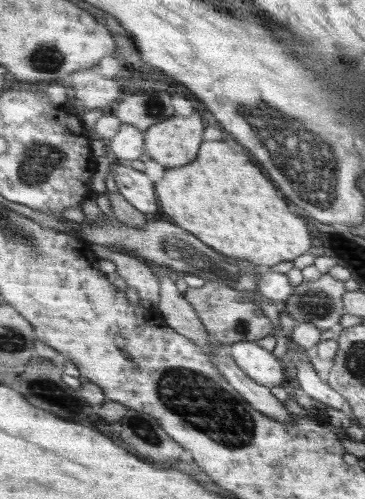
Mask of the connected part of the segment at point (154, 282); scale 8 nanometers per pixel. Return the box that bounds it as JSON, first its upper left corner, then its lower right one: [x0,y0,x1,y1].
[92,245,161,308]

